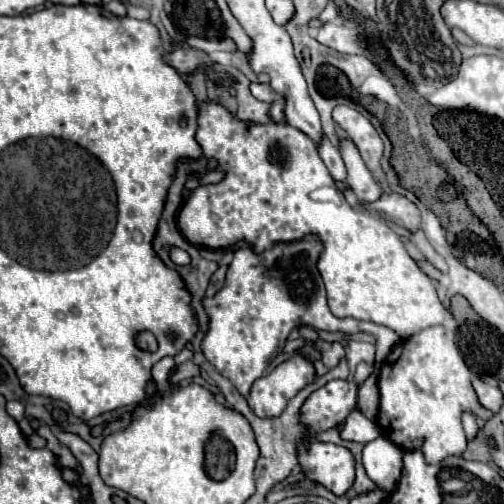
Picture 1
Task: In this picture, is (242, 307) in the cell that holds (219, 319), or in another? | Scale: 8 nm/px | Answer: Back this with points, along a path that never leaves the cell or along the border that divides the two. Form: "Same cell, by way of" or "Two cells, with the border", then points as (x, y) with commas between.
Same cell, by way of (229, 316)

